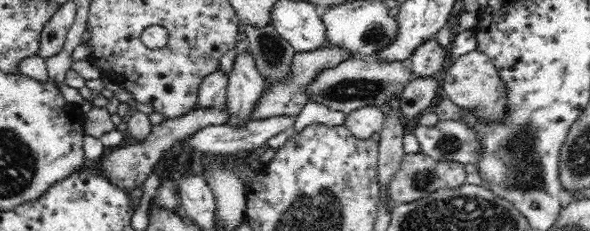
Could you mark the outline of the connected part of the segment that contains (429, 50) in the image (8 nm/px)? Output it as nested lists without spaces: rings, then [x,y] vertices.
[[[434,39],[427,40],[408,58],[408,65],[415,78],[433,78],[439,71],[447,68],[448,50]]]

